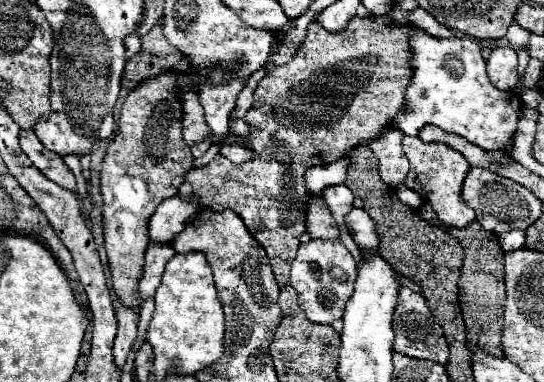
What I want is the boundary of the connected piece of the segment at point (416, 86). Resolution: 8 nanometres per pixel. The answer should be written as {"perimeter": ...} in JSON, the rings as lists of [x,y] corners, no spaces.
{"perimeter":[[[418,29],[418,33],[414,31],[410,45],[414,53],[414,77],[406,89],[404,101],[410,111],[398,111],[394,117],[394,125],[402,133],[416,135],[426,123],[432,123],[486,151],[502,149],[506,141],[514,139],[522,101],[518,93],[500,91],[490,85],[486,61],[482,59],[480,45],[474,39],[440,39]]]}

